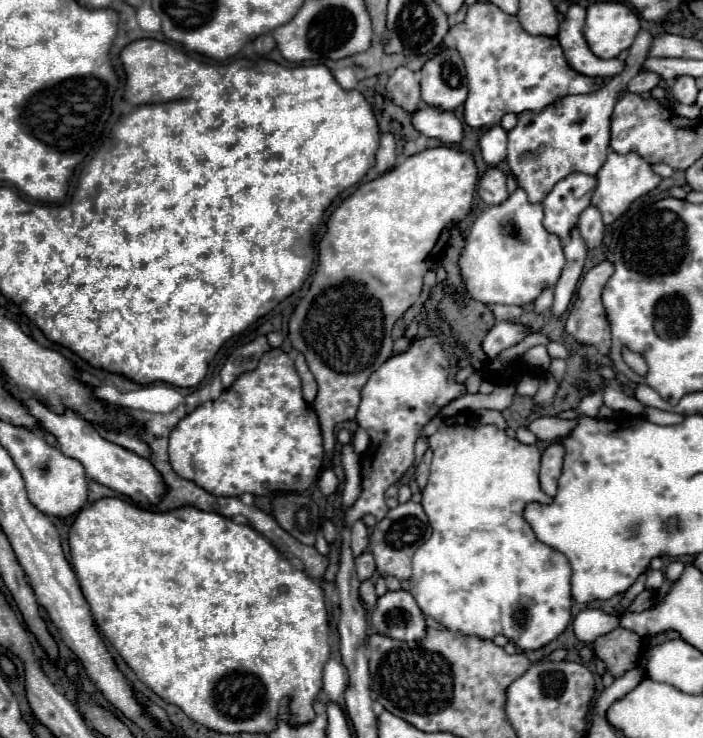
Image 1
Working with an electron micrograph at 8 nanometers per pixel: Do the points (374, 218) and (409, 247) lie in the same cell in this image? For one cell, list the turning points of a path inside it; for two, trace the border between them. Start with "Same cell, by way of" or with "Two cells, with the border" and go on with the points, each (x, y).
Same cell, by way of (391, 250)

